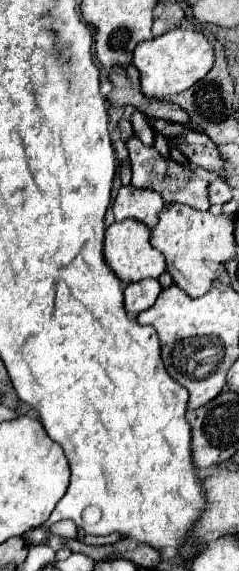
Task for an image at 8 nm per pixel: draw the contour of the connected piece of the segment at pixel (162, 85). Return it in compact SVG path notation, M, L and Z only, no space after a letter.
M178 27L150 41L142 41L142 45L134 49L134 65L140 71L140 85L146 97L168 97L206 77L214 65L214 47L202 33Z

